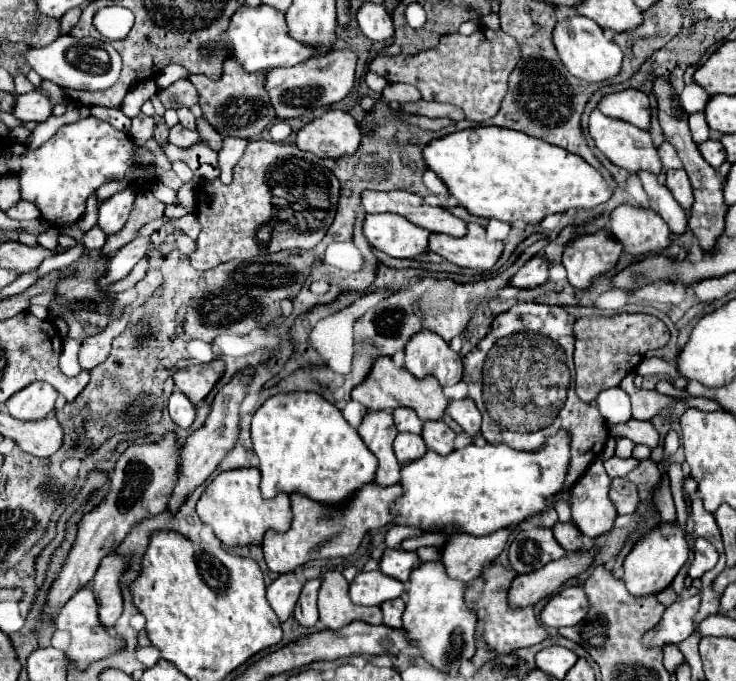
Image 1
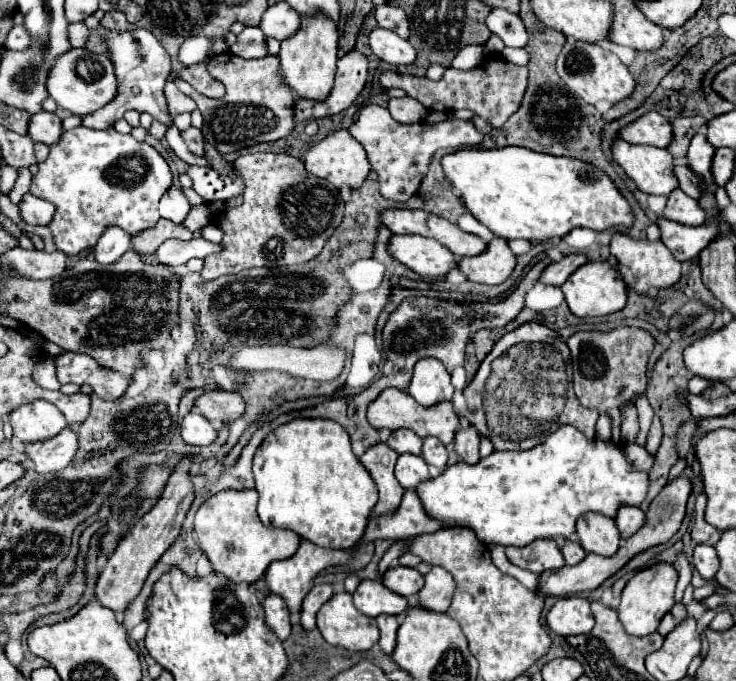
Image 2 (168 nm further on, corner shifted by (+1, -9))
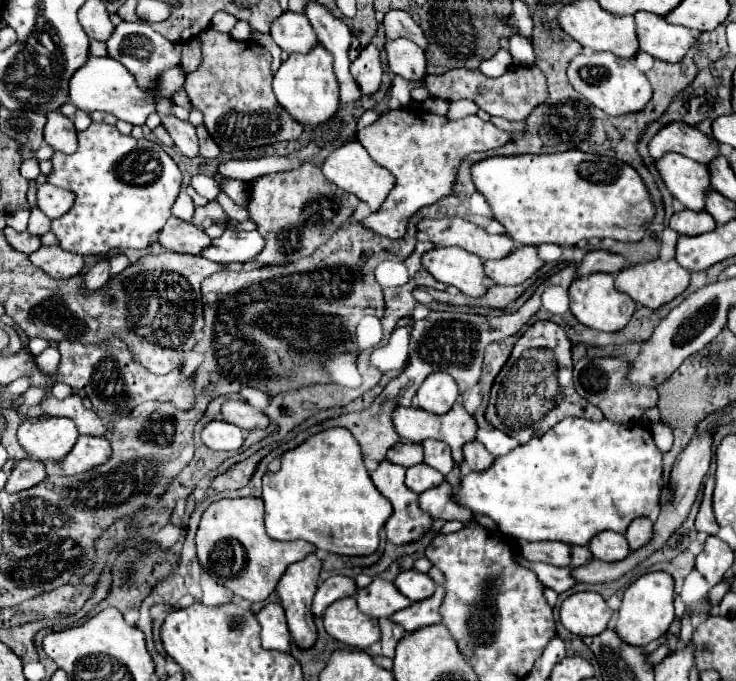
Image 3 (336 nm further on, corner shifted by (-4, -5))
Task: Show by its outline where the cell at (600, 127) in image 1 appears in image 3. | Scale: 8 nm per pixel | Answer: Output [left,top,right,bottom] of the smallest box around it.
[656,154,712,210]

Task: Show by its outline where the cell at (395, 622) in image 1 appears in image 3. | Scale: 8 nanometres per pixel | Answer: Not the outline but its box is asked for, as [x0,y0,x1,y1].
[380,618,404,658]

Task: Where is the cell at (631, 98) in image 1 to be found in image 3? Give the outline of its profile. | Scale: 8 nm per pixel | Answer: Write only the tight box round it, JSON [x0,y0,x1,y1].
[648,122,720,164]

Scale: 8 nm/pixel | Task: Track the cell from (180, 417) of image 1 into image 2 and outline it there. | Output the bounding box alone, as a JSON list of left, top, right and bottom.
[179,412,217,446]

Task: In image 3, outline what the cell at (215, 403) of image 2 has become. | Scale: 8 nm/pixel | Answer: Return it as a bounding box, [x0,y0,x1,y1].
[222,400,270,430]

